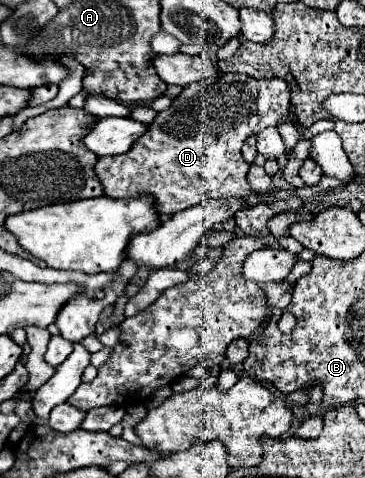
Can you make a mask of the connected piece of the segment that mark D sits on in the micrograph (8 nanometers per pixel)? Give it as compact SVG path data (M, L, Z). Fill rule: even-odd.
M218 75L214 79L204 79L200 83L194 83L194 85L188 85L182 89L182 93L174 99L174 105L162 113L158 113L158 117L154 119L154 123L148 127L148 133L144 137L140 137L140 141L136 141L136 145L124 153L124 155L116 155L116 157L100 157L98 163L96 163L96 173L104 185L104 195L108 197L114 197L114 199L128 199L128 197L140 197L142 193L150 193L156 201L156 209L158 213L178 213L182 209L188 209L190 205L196 205L204 199L210 199L210 197L250 197L254 195L250 183L246 181L246 173L248 173L248 163L242 159L242 145L244 141L250 137L250 135L256 135L260 129L266 129L266 127L272 127L272 125L280 125L284 121L292 121L290 113L288 113L288 99L290 99L290 89L286 85L284 79L278 79L278 77L272 77L272 79L252 79L252 77L246 77L246 75Z

